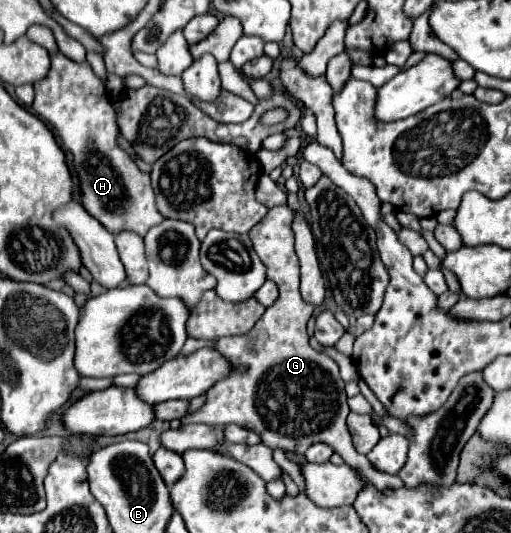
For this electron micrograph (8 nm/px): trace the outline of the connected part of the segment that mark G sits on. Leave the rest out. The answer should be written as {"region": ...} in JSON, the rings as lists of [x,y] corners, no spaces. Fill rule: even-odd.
{"region":[[[277,205],[273,209],[269,209],[269,213],[265,215],[265,219],[261,223],[257,223],[251,231],[249,237],[253,241],[253,247],[261,259],[261,263],[267,267],[267,279],[275,281],[279,287],[279,297],[277,301],[265,309],[263,317],[255,323],[255,327],[245,333],[245,335],[235,335],[235,337],[223,337],[221,341],[217,341],[217,349],[221,355],[225,355],[231,363],[237,365],[245,365],[247,371],[245,373],[231,373],[227,379],[217,381],[207,393],[207,401],[205,405],[195,411],[189,413],[181,419],[183,425],[187,423],[219,423],[223,419],[233,419],[233,423],[241,425],[239,421],[245,419],[245,427],[249,427],[249,407],[253,407],[253,431],[259,433],[261,441],[275,449],[281,447],[285,453],[295,453],[301,455],[305,453],[305,449],[313,443],[327,443],[329,447],[335,449],[335,453],[339,453],[343,457],[343,461],[349,467],[361,469],[365,479],[369,479],[377,489],[401,489],[403,481],[397,475],[387,475],[381,473],[377,469],[373,469],[373,465],[367,461],[365,455],[359,455],[353,445],[351,445],[351,435],[347,429],[347,395],[345,395],[345,381],[339,375],[339,365],[325,353],[315,351],[309,345],[309,335],[307,335],[307,321],[311,319],[311,307],[305,305],[305,301],[301,301],[301,293],[299,293],[299,259],[295,253],[295,235],[291,229],[293,223],[293,211],[287,205]],[[253,383],[253,403],[249,403],[247,399],[247,387],[251,387]]]}

